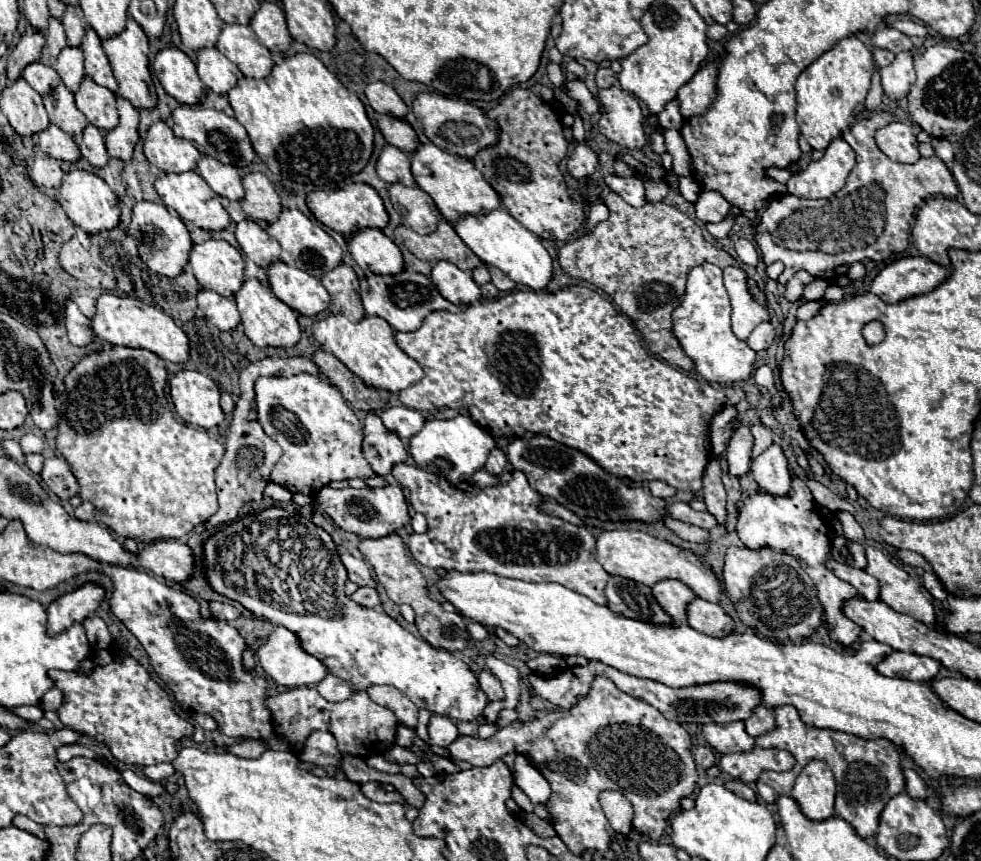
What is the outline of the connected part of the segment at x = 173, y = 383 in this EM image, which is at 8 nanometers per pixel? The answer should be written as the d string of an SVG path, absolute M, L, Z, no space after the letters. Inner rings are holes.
M178 371L170 379L170 395L176 413L190 425L210 429L224 421L220 389L210 377L198 371Z

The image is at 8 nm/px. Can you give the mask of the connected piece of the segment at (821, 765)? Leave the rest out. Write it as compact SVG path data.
M812 759L798 775L790 795L796 799L806 817L814 821L832 817L836 781L830 767L820 759Z

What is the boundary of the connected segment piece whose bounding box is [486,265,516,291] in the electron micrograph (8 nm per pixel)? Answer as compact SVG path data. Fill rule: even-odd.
M486 265L488 267L488 271L490 271L490 275L492 275L492 283L500 289L500 291L512 291L514 287L516 287L516 283L510 279L510 277L506 277L498 267L494 267L494 265Z

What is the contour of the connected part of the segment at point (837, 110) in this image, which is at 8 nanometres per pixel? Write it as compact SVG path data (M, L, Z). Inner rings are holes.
M846 37L838 41L830 51L818 57L796 81L796 121L802 135L812 149L824 151L828 143L842 137L842 131L850 127L850 119L864 107L864 99L870 91L872 73L876 69L870 49L858 37ZM842 99L842 101L840 101Z

